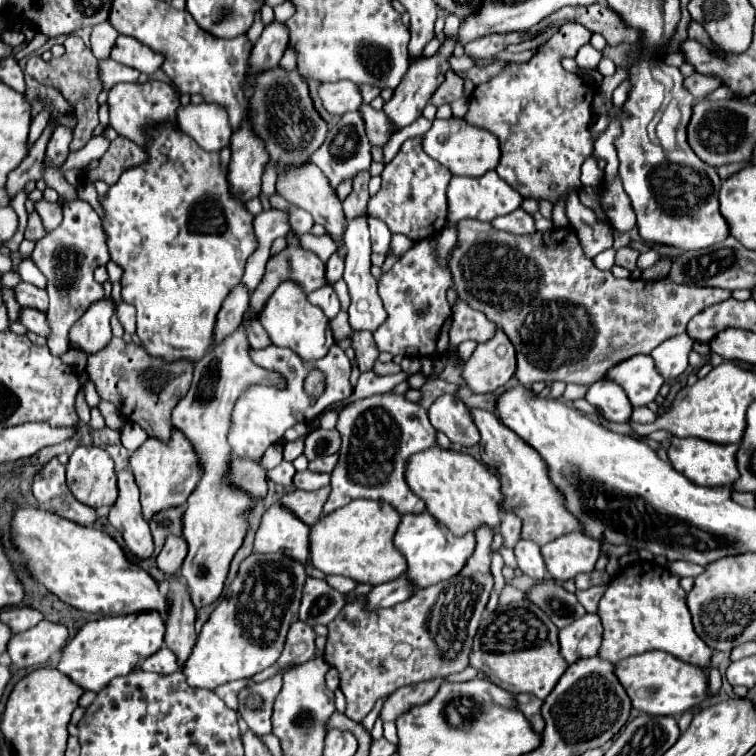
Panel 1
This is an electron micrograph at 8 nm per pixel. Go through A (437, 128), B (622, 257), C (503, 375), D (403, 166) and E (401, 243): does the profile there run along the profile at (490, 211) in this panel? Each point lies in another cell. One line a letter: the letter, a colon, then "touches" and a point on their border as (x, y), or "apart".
A: touches (472, 176)
B: apart
C: apart
D: touches (446, 199)
E: apart

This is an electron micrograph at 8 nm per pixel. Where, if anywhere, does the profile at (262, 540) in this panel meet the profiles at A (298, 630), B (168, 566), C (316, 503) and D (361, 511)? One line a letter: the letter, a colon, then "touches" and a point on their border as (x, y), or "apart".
A: apart
B: apart
C: touches (293, 513)
D: touches (309, 541)

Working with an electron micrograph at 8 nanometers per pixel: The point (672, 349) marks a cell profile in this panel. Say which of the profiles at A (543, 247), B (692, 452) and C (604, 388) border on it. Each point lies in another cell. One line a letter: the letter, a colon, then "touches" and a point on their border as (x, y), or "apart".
A: touches (666, 340)
B: apart
C: apart

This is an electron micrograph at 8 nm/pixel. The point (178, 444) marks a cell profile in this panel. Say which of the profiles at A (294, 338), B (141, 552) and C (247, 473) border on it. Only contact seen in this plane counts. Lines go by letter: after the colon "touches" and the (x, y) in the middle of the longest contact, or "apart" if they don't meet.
A: apart
B: touches (139, 495)
C: apart

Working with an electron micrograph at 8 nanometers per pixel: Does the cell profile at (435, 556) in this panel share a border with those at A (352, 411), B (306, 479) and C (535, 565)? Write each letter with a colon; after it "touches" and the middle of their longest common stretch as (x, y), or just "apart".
A: touches (413, 513)
B: apart
C: apart

